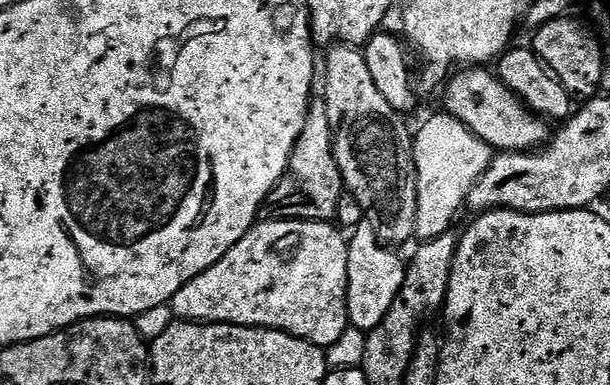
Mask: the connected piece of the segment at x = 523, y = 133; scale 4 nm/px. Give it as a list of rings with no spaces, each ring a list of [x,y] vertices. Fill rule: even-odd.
[[[462,68],[449,79],[445,87],[445,113],[463,122],[477,138],[487,142],[495,151],[529,152],[539,149],[548,138],[547,123],[534,111],[527,109],[526,105],[503,85],[497,73],[490,71],[489,74],[486,70],[489,69]]]

